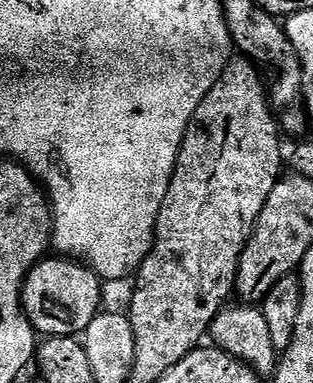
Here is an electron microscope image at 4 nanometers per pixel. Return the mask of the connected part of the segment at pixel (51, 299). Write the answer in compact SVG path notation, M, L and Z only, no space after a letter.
M44 258L39 263L34 264L31 273L25 278L23 283L23 313L29 318L29 322L35 328L40 337L48 336L73 336L78 337L86 333L89 322L99 315L103 304L104 281L88 266L74 258L55 258L50 260Z

